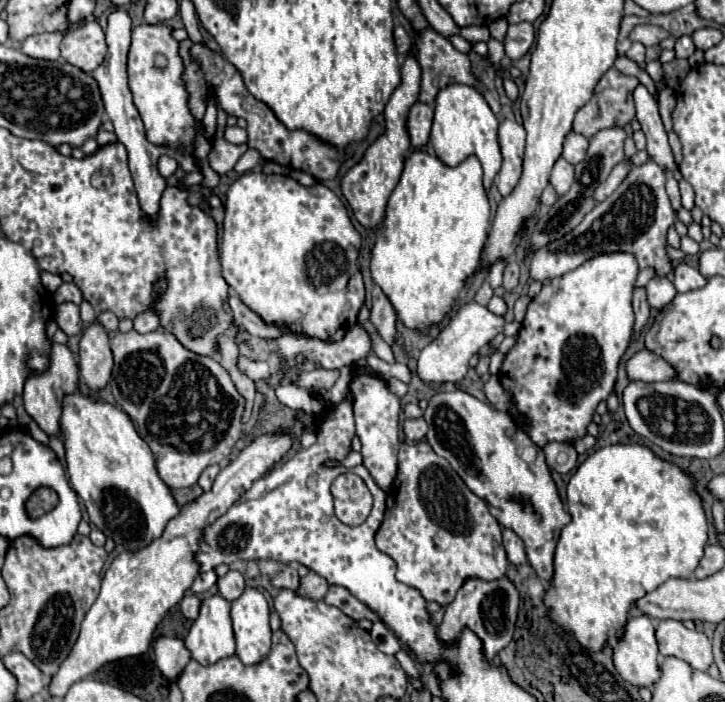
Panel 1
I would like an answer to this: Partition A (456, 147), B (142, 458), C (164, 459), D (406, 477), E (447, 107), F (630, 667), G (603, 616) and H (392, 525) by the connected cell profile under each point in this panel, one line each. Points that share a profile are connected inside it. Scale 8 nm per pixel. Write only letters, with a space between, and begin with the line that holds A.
A E
B
C
D H
F
G

